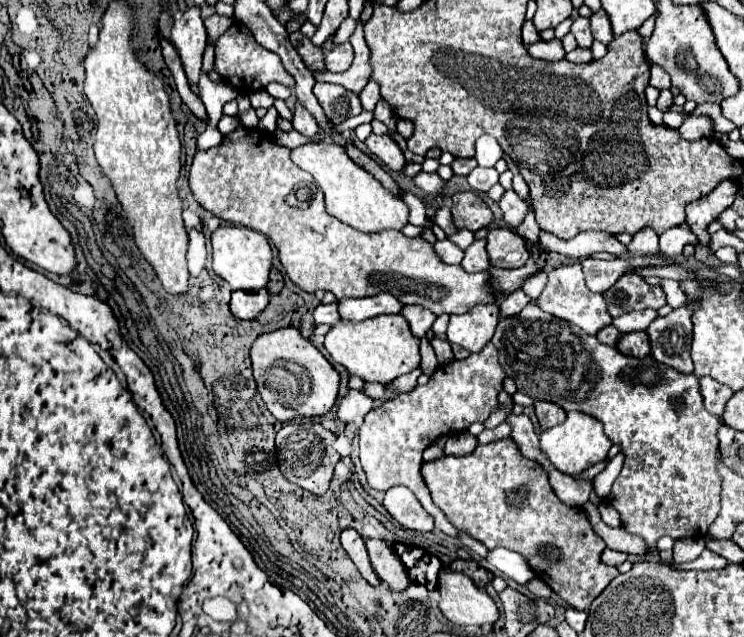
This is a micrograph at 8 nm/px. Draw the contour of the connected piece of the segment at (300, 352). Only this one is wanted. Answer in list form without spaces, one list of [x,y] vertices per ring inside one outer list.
[[[297,328],[261,334],[251,348],[251,362],[257,390],[263,392],[269,412],[277,420],[289,422],[295,414],[315,418],[327,414],[333,408],[339,394],[341,376],[331,366],[331,362],[307,338],[301,336]]]

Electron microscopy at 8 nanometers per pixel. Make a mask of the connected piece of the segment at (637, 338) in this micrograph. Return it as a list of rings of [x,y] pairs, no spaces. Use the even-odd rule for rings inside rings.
[[[631,332],[629,336],[621,336],[617,348],[623,352],[623,354],[631,354],[635,358],[645,358],[651,354],[651,344],[649,344],[649,338],[645,332]]]

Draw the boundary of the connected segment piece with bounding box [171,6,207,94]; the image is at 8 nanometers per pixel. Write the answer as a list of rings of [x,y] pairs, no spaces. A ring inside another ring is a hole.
[[[191,6],[181,14],[181,18],[175,20],[173,24],[173,46],[177,48],[185,74],[191,80],[191,90],[199,94],[197,82],[199,82],[199,72],[201,72],[201,60],[203,60],[203,50],[207,46],[207,30],[203,26],[201,18],[201,8]]]

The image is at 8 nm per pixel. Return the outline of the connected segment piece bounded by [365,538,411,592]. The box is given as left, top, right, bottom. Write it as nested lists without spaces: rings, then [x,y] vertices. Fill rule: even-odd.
[[[367,538],[365,544],[367,544],[369,560],[371,560],[373,570],[377,572],[377,576],[385,584],[389,584],[391,590],[395,590],[395,592],[405,590],[411,584],[411,580],[409,580],[409,576],[405,572],[403,562],[393,552],[393,548],[389,548],[387,542],[381,540],[381,538]]]

